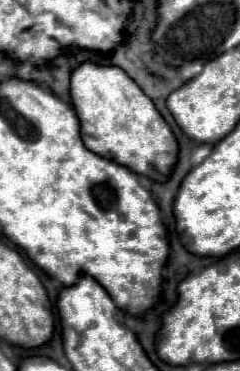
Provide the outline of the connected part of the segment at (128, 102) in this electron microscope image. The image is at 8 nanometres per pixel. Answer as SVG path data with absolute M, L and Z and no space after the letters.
M92 60L76 64L70 72L70 98L86 148L152 180L164 182L170 176L176 164L178 142L154 102L122 68L96 64Z

